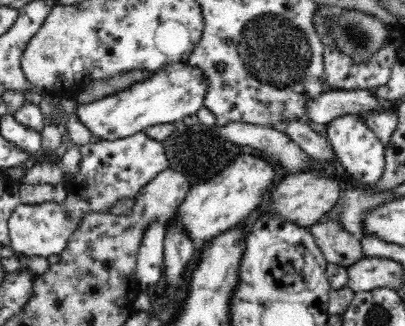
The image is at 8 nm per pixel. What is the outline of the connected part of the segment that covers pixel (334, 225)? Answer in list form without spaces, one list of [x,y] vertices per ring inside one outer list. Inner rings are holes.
[[[339,219],[323,220],[308,228],[328,263],[348,267],[365,257],[361,236],[351,236]]]

